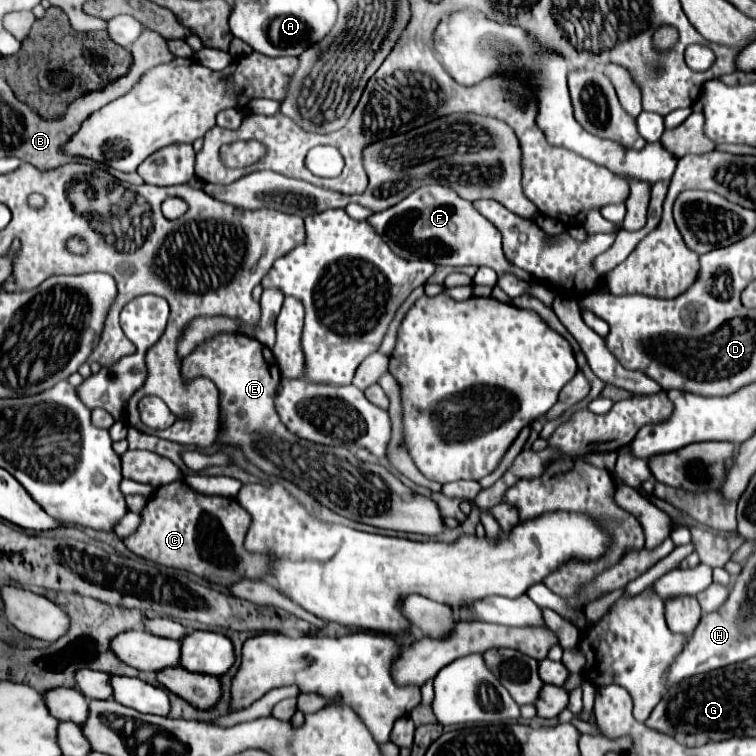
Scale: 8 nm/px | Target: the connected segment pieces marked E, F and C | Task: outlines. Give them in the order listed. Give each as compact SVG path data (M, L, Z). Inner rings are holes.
M217 334L183 358L183 378L207 376L219 388L221 430L219 442L239 446L247 460L263 472L283 476L311 492L321 504L351 520L385 530L437 536L447 530L437 502L411 492L385 466L359 460L343 446L323 446L291 434L275 408L275 392L281 382L273 352L245 334Z
M441 184L421 186L399 204L373 214L369 220L375 224L379 236L383 236L389 248L405 260L431 260L435 264L449 266L489 266L497 274L513 272L515 276L531 282L527 272L507 262L501 248L501 232L475 210L473 202L463 200L451 188Z
M183 478L171 484L159 486L141 510L139 528L123 538L123 544L137 556L193 572L209 582L229 586L241 578L265 578L269 556L249 554L243 548L243 540L251 516L235 498L225 496L203 496L189 488Z

